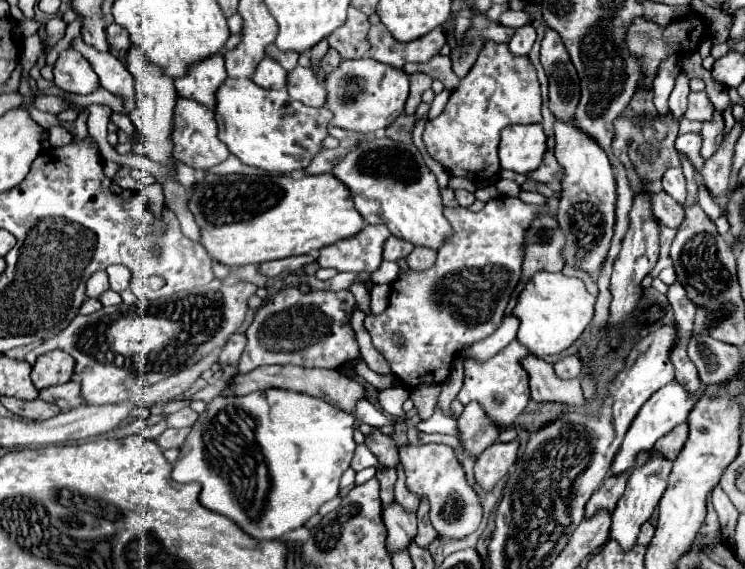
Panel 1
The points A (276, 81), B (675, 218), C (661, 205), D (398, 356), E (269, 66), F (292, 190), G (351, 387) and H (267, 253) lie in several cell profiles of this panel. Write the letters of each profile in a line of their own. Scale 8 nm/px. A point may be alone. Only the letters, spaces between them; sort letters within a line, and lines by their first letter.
A E
B C
D
F H
G

